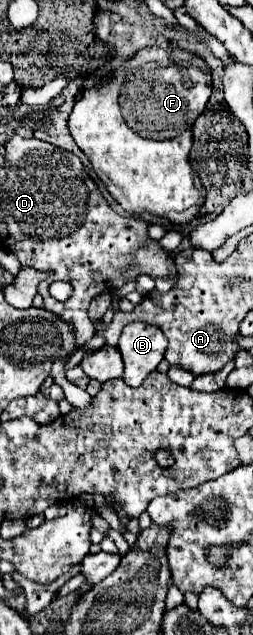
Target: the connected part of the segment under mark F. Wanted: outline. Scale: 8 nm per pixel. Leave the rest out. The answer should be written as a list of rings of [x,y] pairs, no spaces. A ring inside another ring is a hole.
[[[151,49],[125,61],[117,75],[99,89],[85,91],[69,119],[69,131],[77,147],[87,155],[99,179],[127,213],[151,213],[175,225],[187,225],[199,211],[189,211],[203,201],[203,185],[189,163],[193,143],[191,127],[211,97],[211,75],[189,63],[181,63],[183,75],[165,75],[165,61],[153,61]]]

